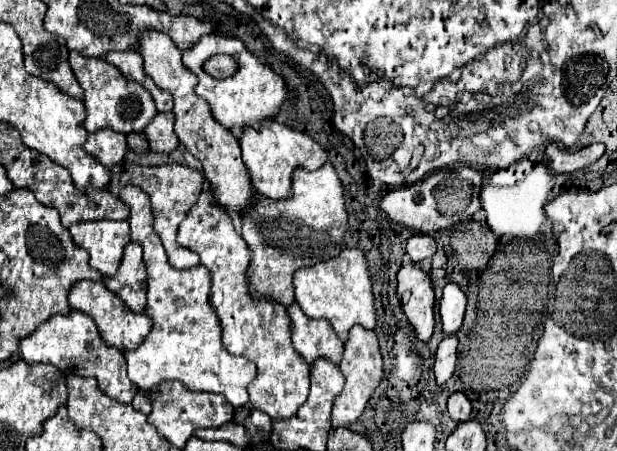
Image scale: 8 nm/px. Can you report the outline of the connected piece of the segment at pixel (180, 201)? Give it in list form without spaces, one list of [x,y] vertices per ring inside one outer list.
[[[119,163],[119,165],[111,167],[109,189],[115,193],[117,189],[121,189],[125,185],[141,187],[151,197],[155,227],[157,227],[157,233],[161,235],[163,247],[169,255],[169,263],[175,269],[189,269],[189,267],[199,265],[199,255],[195,255],[193,251],[189,251],[177,243],[177,229],[179,229],[181,221],[187,217],[189,209],[197,203],[197,199],[203,191],[203,183],[205,183],[205,178],[202,172],[179,163],[165,164],[161,167],[141,167],[141,165],[133,165],[133,163]]]

